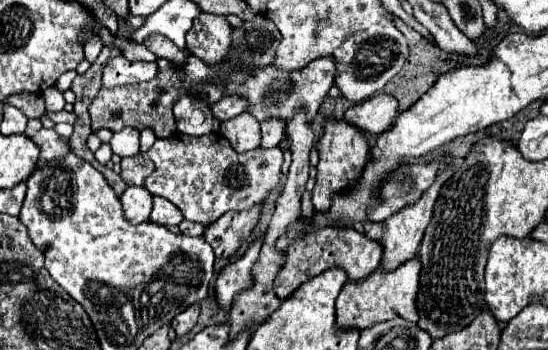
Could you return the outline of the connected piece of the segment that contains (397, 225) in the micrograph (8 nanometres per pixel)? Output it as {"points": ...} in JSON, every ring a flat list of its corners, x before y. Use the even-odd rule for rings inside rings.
{"points":[[446,167,446,169,436,177,434,185,422,195,422,199,420,199,416,205,404,207,402,211,394,213,394,215,392,215,390,219,386,219,384,223,368,223,368,221,364,223,364,227,362,227,364,235,366,235,366,237,372,237,374,241,380,241,380,245,382,245,382,249,384,249,384,257,382,257,382,263,380,263,380,267,382,267,384,271,398,269,404,261,410,261,412,257,416,257,418,247,420,247,420,241,422,241,422,237,424,237,424,229,426,229,426,225,430,223,432,207,434,207,434,203,436,203,440,185,442,185,450,175,452,175,452,169]]}

